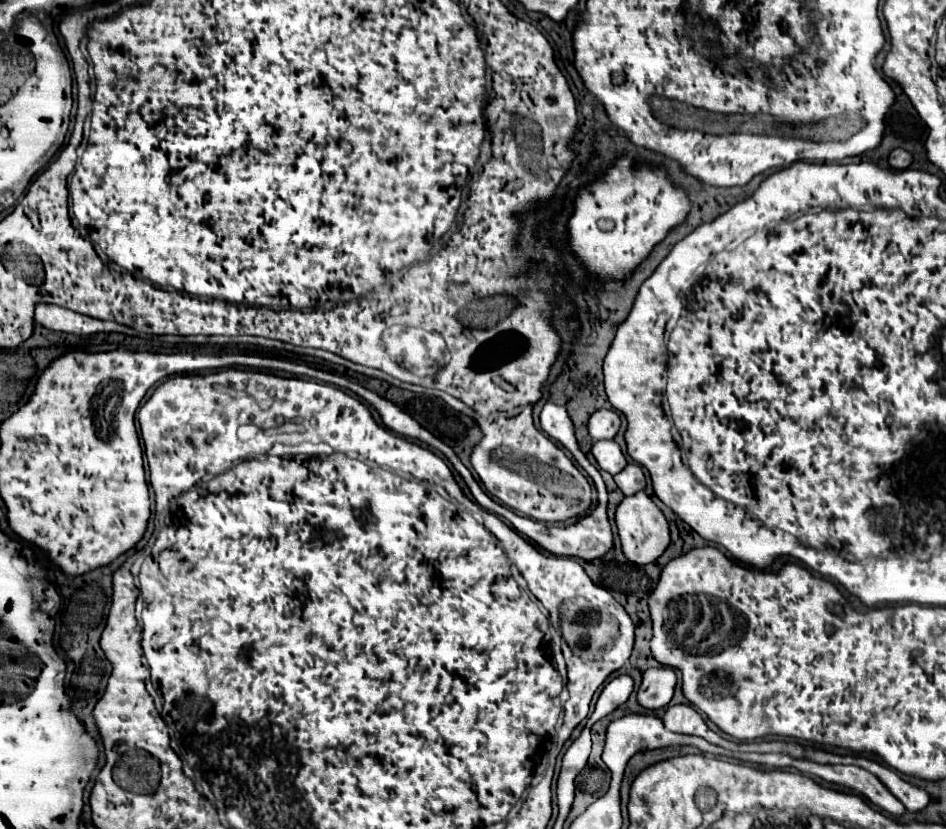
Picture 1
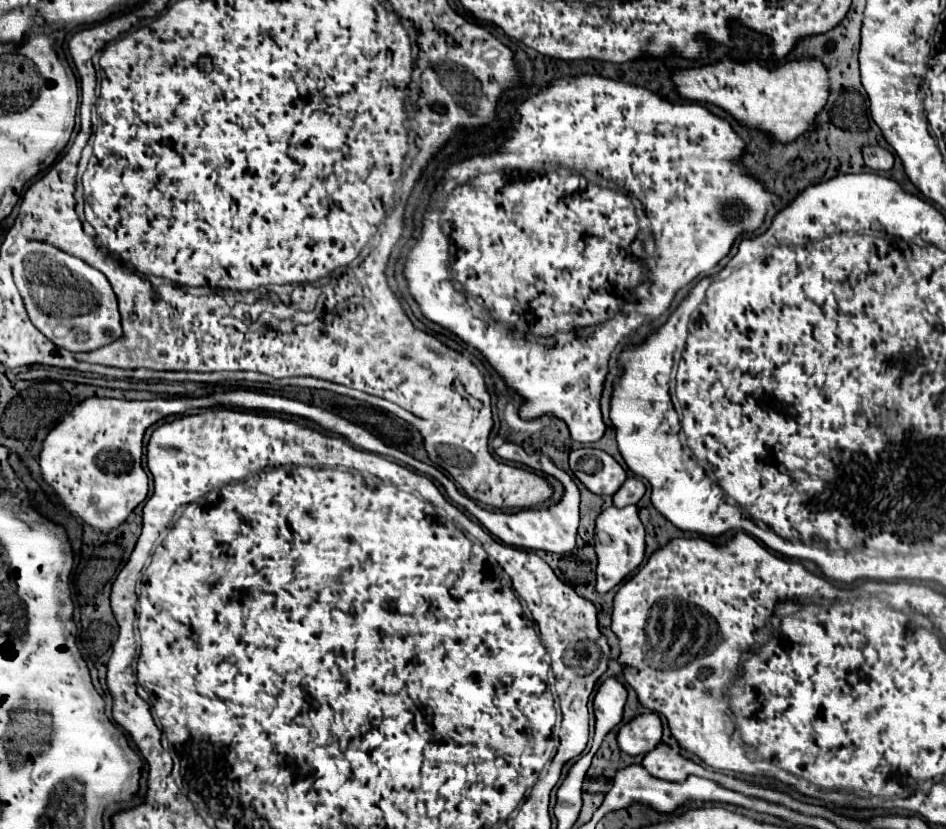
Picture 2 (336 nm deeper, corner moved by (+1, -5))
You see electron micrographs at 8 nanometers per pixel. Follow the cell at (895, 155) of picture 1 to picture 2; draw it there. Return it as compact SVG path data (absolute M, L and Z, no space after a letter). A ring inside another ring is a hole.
M864 146L862 156L864 164L872 170L890 170L894 164L894 156L880 146Z

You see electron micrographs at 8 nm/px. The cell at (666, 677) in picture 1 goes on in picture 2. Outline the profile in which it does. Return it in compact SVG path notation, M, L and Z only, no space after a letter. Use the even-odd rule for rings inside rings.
M648 712L624 724L618 732L618 746L628 756L648 754L662 738L662 722L658 714Z

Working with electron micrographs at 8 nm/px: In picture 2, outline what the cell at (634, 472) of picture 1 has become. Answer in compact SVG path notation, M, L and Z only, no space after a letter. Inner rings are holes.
M628 478L622 486L620 486L620 490L614 494L614 506L616 508L624 508L624 506L628 506L628 504L638 504L638 500L644 496L644 492L646 492L646 486L642 484L642 480L638 480L638 478Z

